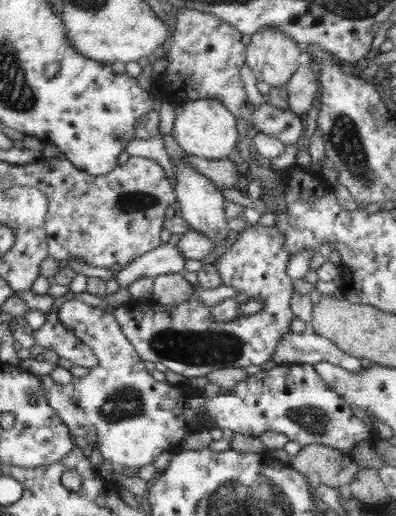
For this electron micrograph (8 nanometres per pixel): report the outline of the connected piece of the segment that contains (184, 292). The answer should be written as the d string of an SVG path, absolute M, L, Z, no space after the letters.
M165 273L155 277L152 300L163 307L182 305L195 294L196 286L182 273Z

